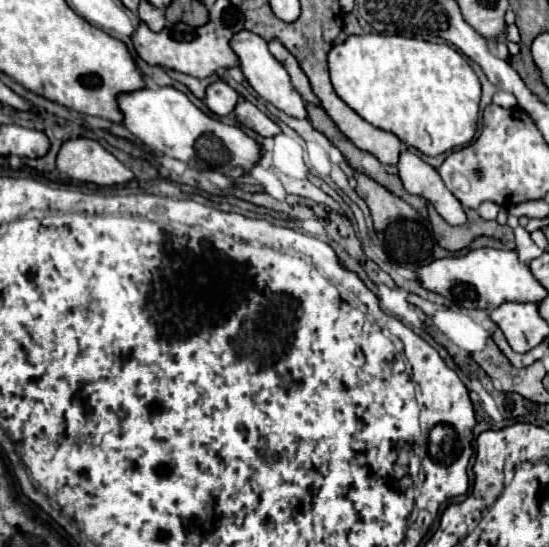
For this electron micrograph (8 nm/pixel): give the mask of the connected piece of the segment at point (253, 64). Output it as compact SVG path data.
M240 30L232 36L230 40L230 48L236 52L238 60L240 60L240 68L248 80L248 84L256 90L256 94L260 98L264 98L266 102L270 102L272 106L276 106L278 110L286 112L288 116L294 118L306 118L306 104L302 100L302 96L296 92L296 88L290 82L290 76L286 72L286 68L268 52L268 42L264 38L260 38L258 34L250 32L250 30Z

